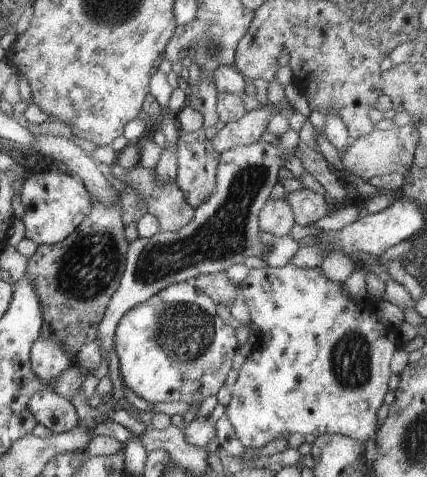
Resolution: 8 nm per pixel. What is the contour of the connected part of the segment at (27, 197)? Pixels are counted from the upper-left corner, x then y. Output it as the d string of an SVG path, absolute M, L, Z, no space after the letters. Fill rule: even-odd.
M61 170L36 171L24 175L18 185L21 201L25 212L21 217L21 223L25 226L25 236L37 243L37 245L50 245L61 243L68 235L71 235L85 219L92 208L92 195L87 191L84 183L75 175Z

